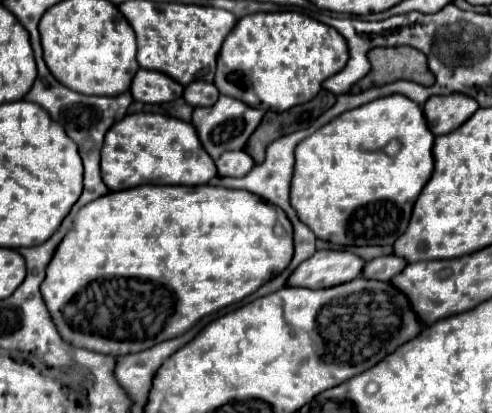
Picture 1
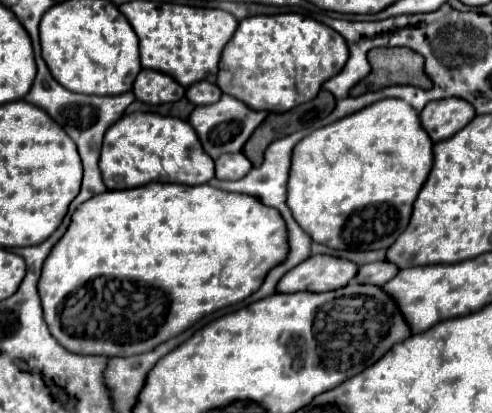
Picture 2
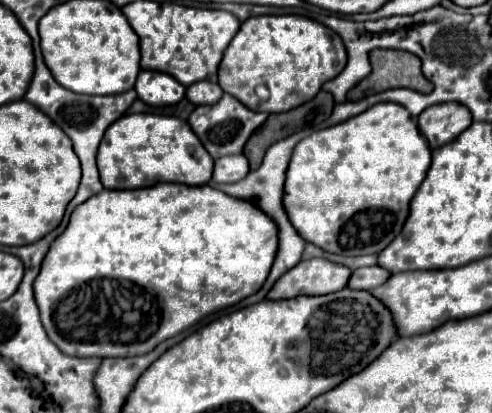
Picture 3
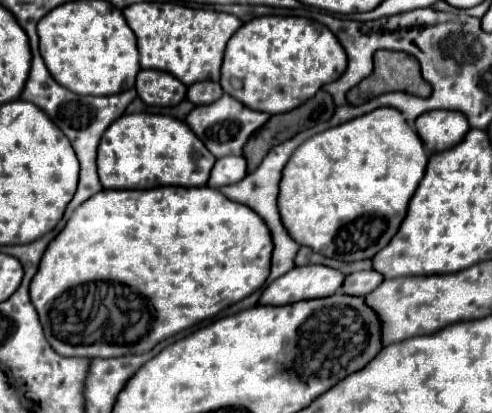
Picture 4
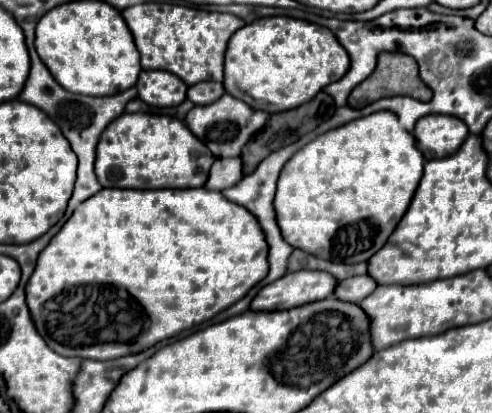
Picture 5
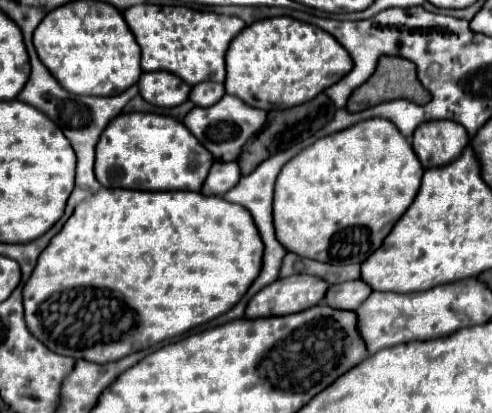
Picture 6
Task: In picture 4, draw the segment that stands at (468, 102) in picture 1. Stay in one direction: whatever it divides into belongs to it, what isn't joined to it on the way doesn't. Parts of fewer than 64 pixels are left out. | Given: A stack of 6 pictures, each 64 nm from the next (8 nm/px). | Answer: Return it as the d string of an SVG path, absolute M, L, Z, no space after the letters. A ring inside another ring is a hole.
M426 112L416 118L414 128L428 154L454 148L470 130L460 112Z

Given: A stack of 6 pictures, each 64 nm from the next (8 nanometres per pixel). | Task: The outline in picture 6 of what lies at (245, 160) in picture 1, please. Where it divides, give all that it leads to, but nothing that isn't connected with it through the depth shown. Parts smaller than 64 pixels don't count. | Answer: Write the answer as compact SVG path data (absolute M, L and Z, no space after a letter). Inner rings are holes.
M214 162L200 192L206 196L224 196L230 188L236 186L238 180L240 180L240 168L236 162L232 164Z

